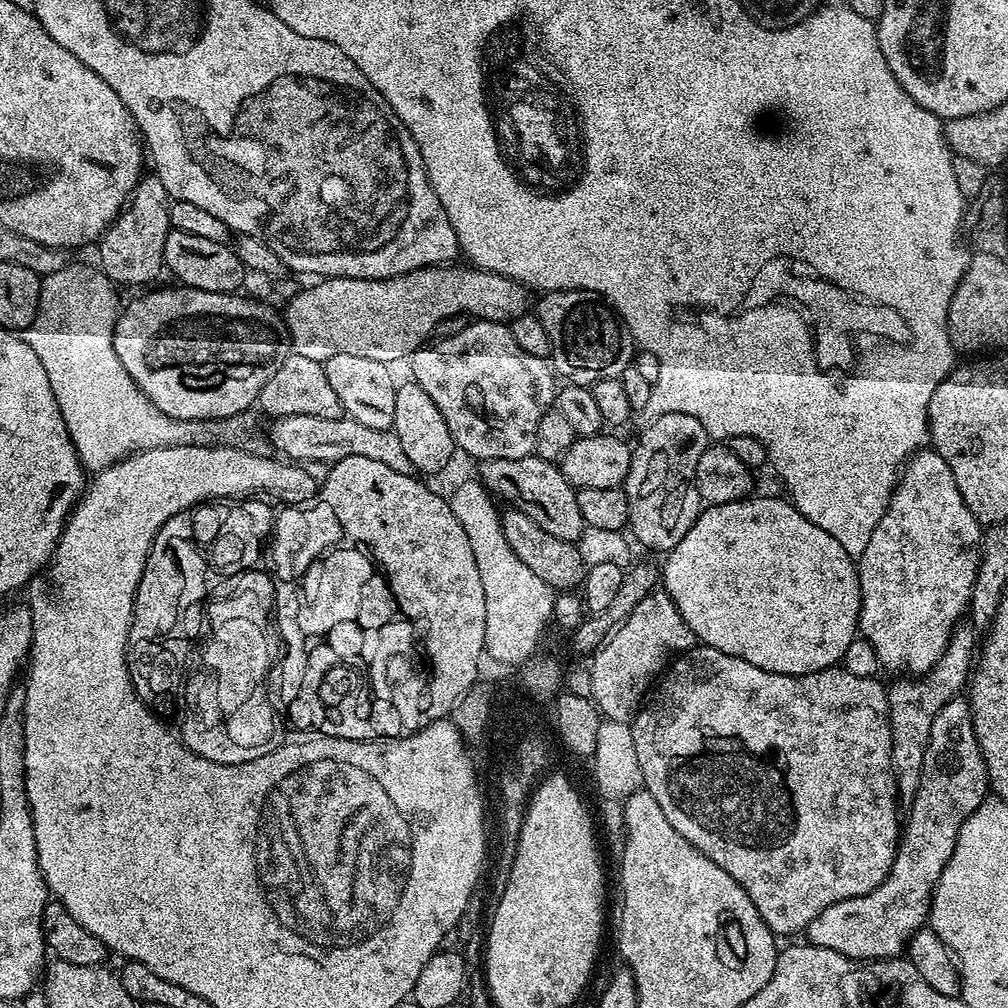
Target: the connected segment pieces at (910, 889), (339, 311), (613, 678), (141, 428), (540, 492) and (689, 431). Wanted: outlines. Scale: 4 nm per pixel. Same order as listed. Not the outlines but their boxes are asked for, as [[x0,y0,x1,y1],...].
[[807,698,989,962],[282,266,529,366],[591,590,695,723],[22,263,213,474],[478,454,586,542],[623,412,710,554]]

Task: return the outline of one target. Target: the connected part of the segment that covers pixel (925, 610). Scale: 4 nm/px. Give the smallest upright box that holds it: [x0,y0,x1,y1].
[858,446,982,677]

